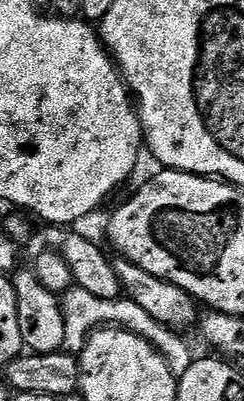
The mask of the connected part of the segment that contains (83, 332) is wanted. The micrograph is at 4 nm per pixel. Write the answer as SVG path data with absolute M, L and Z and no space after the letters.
M72 288L61 298L62 314L64 315L64 339L65 348L77 355L81 353L90 335L103 327L128 327L130 333L140 335L152 345L162 357L166 359L169 370L174 377L179 378L188 371L194 360L187 343L181 338L181 334L171 329L166 329L162 324L156 323L144 307L140 307L135 301L129 299L100 299L91 292L80 288Z

